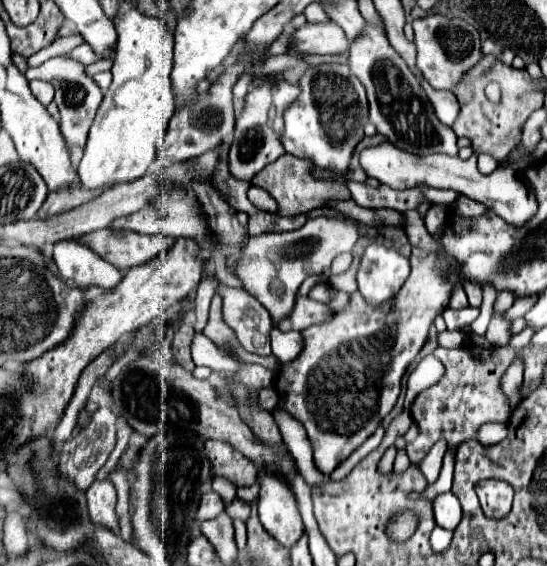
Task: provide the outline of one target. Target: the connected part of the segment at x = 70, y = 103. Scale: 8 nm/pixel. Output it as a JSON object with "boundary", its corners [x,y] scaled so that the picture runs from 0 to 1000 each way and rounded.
{"boundary":[[[93,102],[86,106],[79,117],[71,120],[53,120],[46,127],[49,141],[86,141],[97,148],[101,155],[101,180],[108,187],[108,201],[112,201],[112,237],[122,251],[122,258],[155,258],[159,247],[159,233],[177,205],[177,194],[185,187],[185,159],[177,155],[177,148],[152,131],[152,117],[137,106],[122,106],[122,102]]]}

